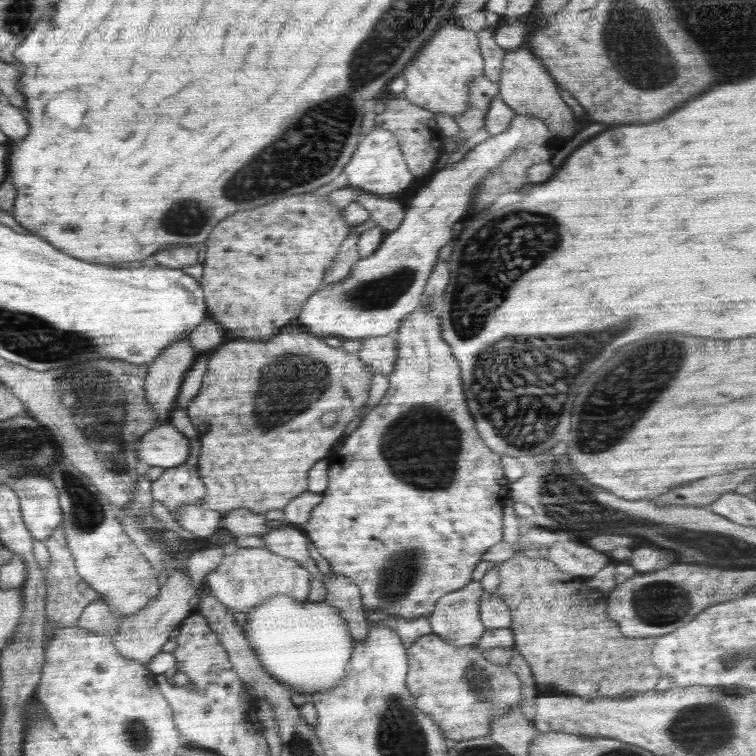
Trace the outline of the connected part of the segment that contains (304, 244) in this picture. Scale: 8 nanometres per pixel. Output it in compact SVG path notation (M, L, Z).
M312 192L304 194L296 194L294 196L287 196L286 198L278 198L273 200L270 204L265 204L252 210L241 210L227 216L224 220L221 220L208 235L208 239L205 241L206 257L203 262L203 276L201 278L201 287L204 292L204 298L209 311L209 316L218 322L222 330L222 334L225 339L252 339L252 340L266 340L278 334L282 330L282 326L286 326L292 323L298 317L298 314L302 312L302 306L308 297L312 296L312 293L318 290L320 283L322 283L322 277L326 275L326 270L330 267L330 263L334 261L336 253L339 253L340 244L347 238L352 232L352 227L346 224L346 220L342 218L342 208L336 208L328 202L328 196L317 196Z

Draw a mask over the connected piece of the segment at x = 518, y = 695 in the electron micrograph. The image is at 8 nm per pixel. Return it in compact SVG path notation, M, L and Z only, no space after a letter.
M430 633L421 636L407 649L408 672L406 686L416 700L416 708L430 716L438 728L442 728L442 736L460 742L490 736L491 723L502 714L506 714L522 700L522 681L509 666L498 666L485 660L476 646L451 646L442 637Z

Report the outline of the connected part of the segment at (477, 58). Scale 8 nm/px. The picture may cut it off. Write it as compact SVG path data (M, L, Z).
M447 21L436 36L423 46L417 56L403 68L406 81L404 94L411 104L434 115L454 117L469 108L470 82L484 74L484 61L478 47L476 33L462 28L457 22Z

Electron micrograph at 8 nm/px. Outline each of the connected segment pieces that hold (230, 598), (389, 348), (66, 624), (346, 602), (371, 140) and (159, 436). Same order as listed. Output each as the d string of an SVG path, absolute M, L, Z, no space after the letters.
M235 546L226 555L222 555L220 565L205 576L205 585L214 594L220 604L229 608L229 613L248 613L254 607L261 606L266 600L278 594L292 596L296 601L307 601L310 593L312 576L298 561L278 555L266 547Z
M396 332L362 339L362 346L356 353L358 359L366 363L374 373L388 377L394 372L394 364L398 360Z
M62 523L45 541L46 548L50 554L48 571L44 574L47 594L45 597L45 639L44 646L54 638L54 632L57 629L73 628L77 626L77 621L81 618L82 612L93 601L99 598L99 595L84 583L84 580L78 576L74 558L70 550L66 548L66 536L62 532L64 526Z
M335 573L324 574L323 584L328 589L325 603L339 608L354 640L364 640L371 618L363 610L361 590L346 576Z
M375 127L366 134L365 140L355 150L342 173L345 185L381 196L401 192L415 183L415 180L406 167L405 158L393 135L383 128Z
M166 423L144 433L137 445L137 459L149 467L168 469L184 464L190 453L190 442L174 426Z

